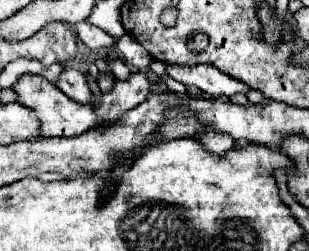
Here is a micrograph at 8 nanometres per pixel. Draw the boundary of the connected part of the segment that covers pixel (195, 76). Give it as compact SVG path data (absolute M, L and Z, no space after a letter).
M168 65L168 75L184 85L196 85L208 95L236 95L244 93L248 95L252 91L250 85L246 85L240 79L234 79L222 71L218 71L212 65L194 65L194 67L182 67L182 65Z

